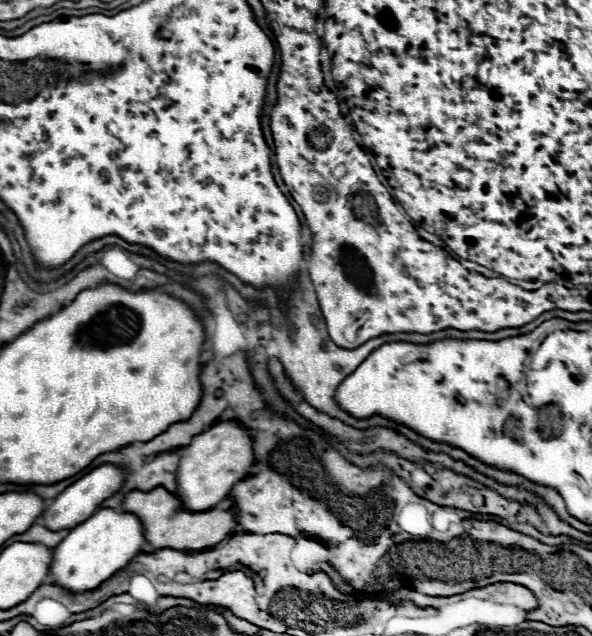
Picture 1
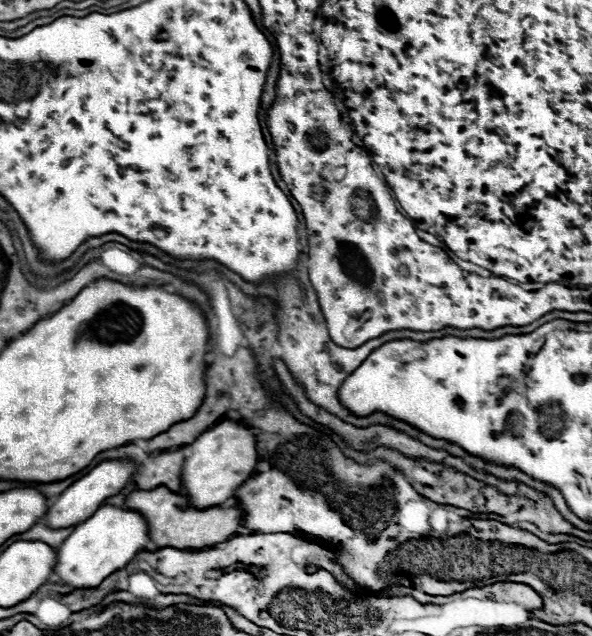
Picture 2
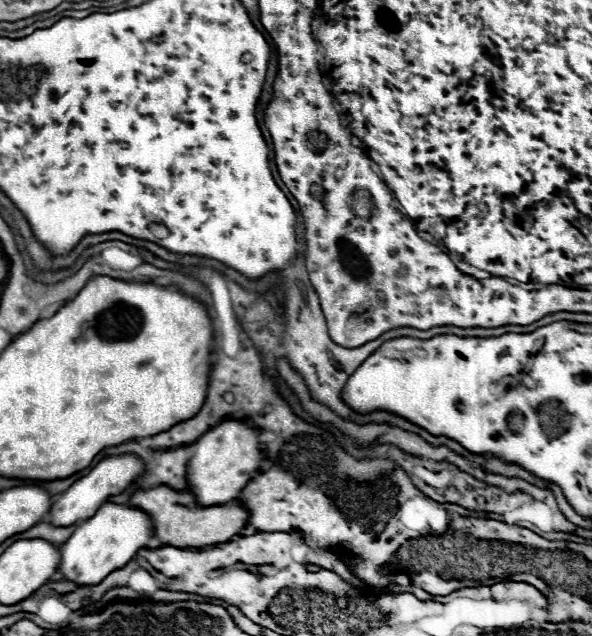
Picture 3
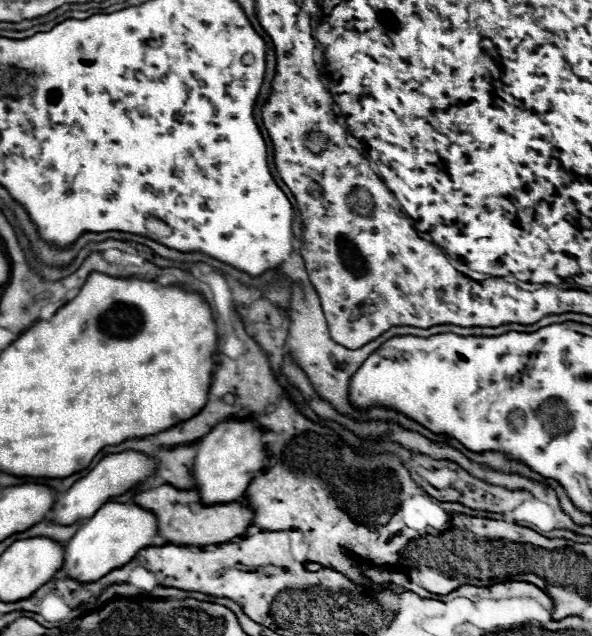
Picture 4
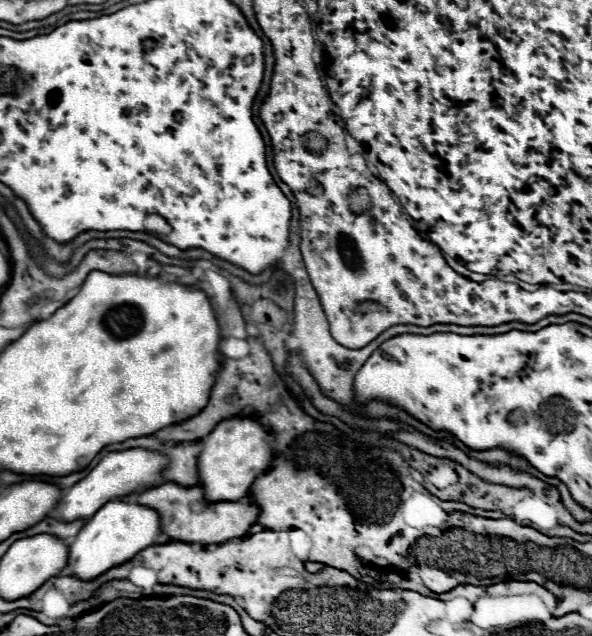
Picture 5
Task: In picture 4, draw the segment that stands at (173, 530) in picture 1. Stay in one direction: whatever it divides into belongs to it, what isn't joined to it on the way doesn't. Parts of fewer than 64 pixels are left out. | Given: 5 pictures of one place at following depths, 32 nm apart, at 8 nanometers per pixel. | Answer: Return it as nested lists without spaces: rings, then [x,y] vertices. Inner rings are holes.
[[[162,484],[146,492],[138,492],[134,502],[146,510],[152,510],[158,518],[158,532],[168,544],[220,544],[234,536],[242,536],[254,520],[254,510],[246,502],[224,502],[224,504],[204,504],[198,490],[180,490],[172,484]]]

